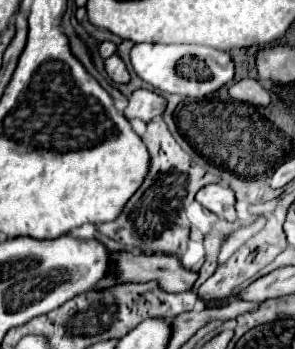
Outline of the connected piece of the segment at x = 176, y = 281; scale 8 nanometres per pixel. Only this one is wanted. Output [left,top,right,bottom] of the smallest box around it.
[114,251,196,293]

